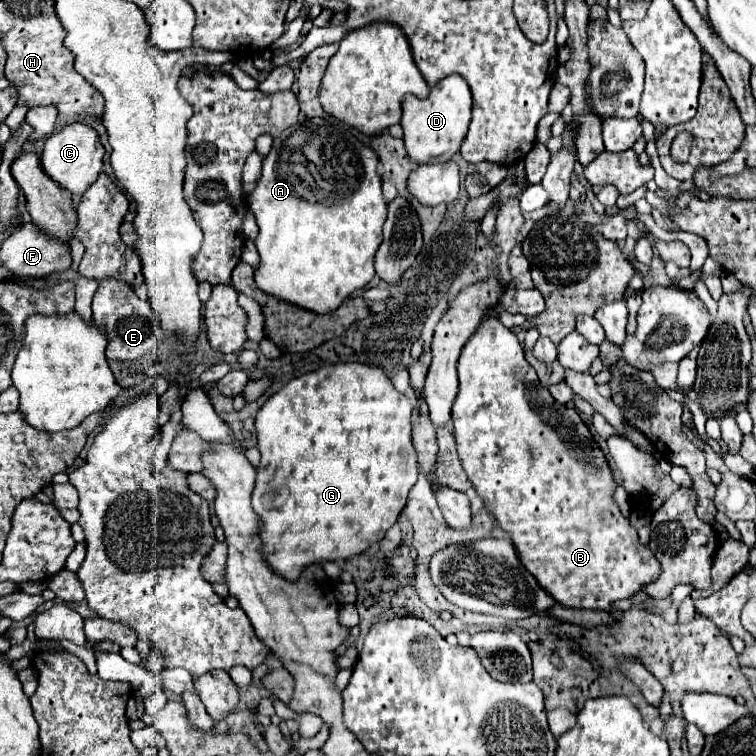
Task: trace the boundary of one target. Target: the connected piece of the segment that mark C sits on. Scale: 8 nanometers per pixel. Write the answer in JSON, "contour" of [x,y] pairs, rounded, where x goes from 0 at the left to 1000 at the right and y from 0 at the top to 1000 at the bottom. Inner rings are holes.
{"contour":[[[95,163],[61,184],[53,210],[56,210],[56,221],[71,239],[77,239],[93,255],[108,258],[132,231],[138,221],[138,205],[140,205],[140,197],[132,189],[130,176],[111,163]]]}

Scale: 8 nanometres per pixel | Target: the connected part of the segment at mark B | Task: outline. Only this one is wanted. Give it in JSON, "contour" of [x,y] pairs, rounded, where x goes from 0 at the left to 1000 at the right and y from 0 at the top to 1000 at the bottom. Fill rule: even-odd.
{"contour":[[[648,409],[646,417],[640,417],[640,422],[638,422],[635,433],[627,438],[624,448],[616,451],[616,456],[611,459],[611,467],[608,467],[608,475],[606,475],[606,501],[608,501],[608,515],[606,515],[606,522],[603,522],[601,536],[598,536],[598,560],[601,560],[601,578],[603,578],[611,618],[616,623],[619,634],[624,636],[630,652],[640,660],[643,673],[656,684],[659,694],[677,708],[677,716],[680,716],[680,724],[683,724],[683,729],[688,734],[688,742],[693,745],[693,750],[698,755],[704,755],[704,761],[712,766],[712,771],[741,800],[767,803],[767,806],[799,806],[799,808],[807,806],[810,795],[828,792],[828,790],[839,787],[841,782],[847,782],[849,774],[862,771],[873,758],[873,747],[870,747],[868,737],[860,731],[860,726],[854,721],[847,721],[844,705],[836,697],[831,697],[831,689],[825,687],[817,668],[812,665],[810,649],[812,649],[815,639],[810,636],[810,628],[807,628],[804,612],[799,607],[799,599],[794,597],[794,591],[783,581],[780,567],[767,554],[767,549],[757,538],[738,536],[733,530],[733,525],[728,522],[728,517],[714,509],[709,491],[693,475],[693,462],[690,462],[688,451],[683,448],[683,443],[675,435],[669,435],[661,427],[659,414],[653,409]]]}

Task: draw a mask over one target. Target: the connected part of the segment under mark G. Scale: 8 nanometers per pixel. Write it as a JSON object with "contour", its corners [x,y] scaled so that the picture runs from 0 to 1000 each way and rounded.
{"contour":[[[442,480],[429,483],[418,491],[394,496],[384,501],[368,520],[362,520],[349,538],[339,549],[339,581],[341,594],[347,599],[341,628],[339,628],[339,647],[333,652],[336,676],[347,689],[347,729],[354,739],[357,750],[362,755],[370,755],[378,766],[394,766],[397,755],[410,745],[426,745],[426,742],[458,742],[481,726],[487,726],[492,718],[500,718],[508,705],[524,692],[532,671],[540,663],[540,652],[548,644],[553,634],[553,610],[550,610],[550,594],[545,589],[545,533],[537,522],[526,520],[516,501],[505,493],[500,485],[484,485],[479,480]]]}

